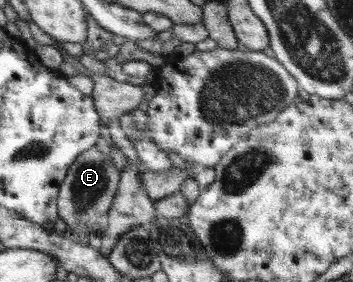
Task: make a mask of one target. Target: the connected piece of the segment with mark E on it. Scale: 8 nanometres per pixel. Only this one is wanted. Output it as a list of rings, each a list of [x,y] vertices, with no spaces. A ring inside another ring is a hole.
[[[91,147],[76,156],[60,184],[60,193],[57,195],[58,215],[68,225],[68,235],[74,241],[88,244],[93,248],[101,246],[100,235],[95,233],[98,232],[100,219],[112,209],[119,185],[120,172],[110,161],[110,155],[102,153],[96,147]]]

